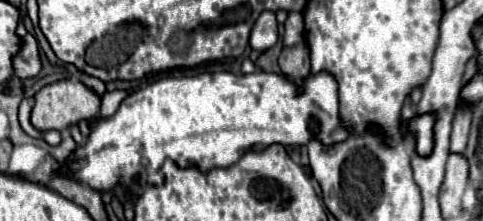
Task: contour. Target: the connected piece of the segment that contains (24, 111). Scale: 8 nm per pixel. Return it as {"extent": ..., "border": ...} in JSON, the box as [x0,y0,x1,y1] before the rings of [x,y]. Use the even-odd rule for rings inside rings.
{"extent":[18,97,41,138],"border":[[[33,97],[23,98],[19,106],[18,118],[22,129],[31,137],[39,138],[41,132],[33,127],[30,121],[30,113],[34,104]]]}

